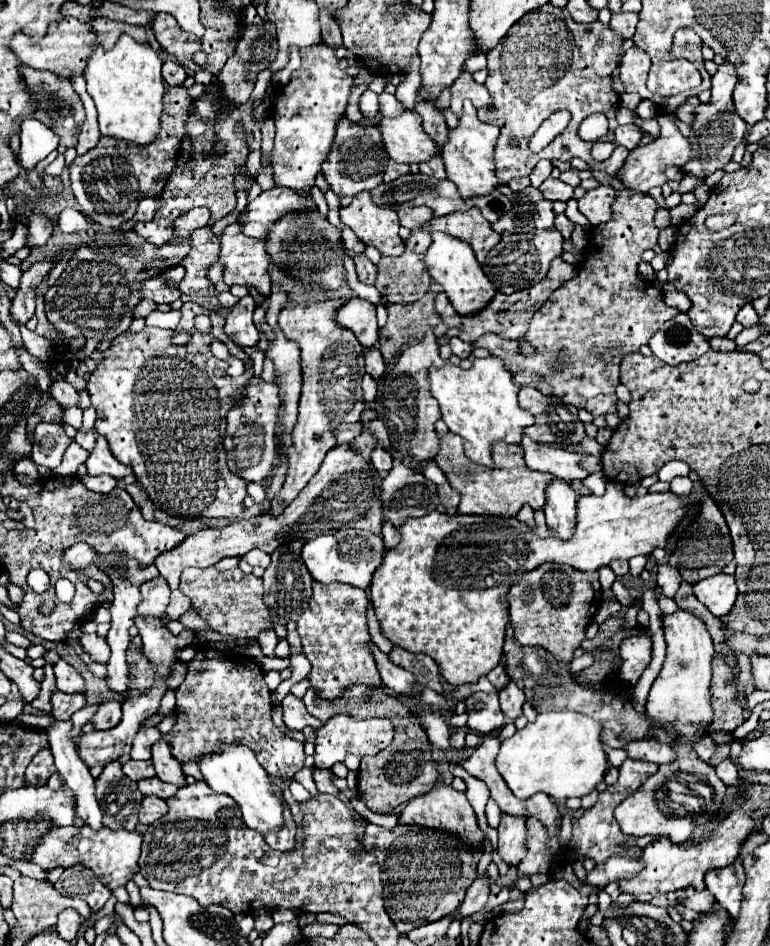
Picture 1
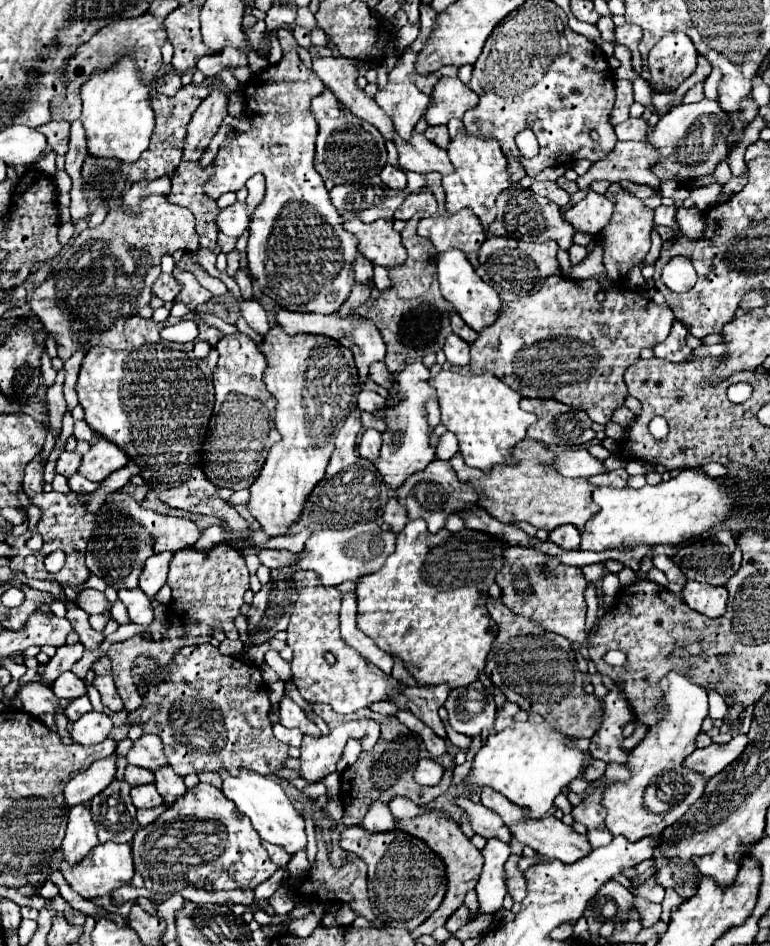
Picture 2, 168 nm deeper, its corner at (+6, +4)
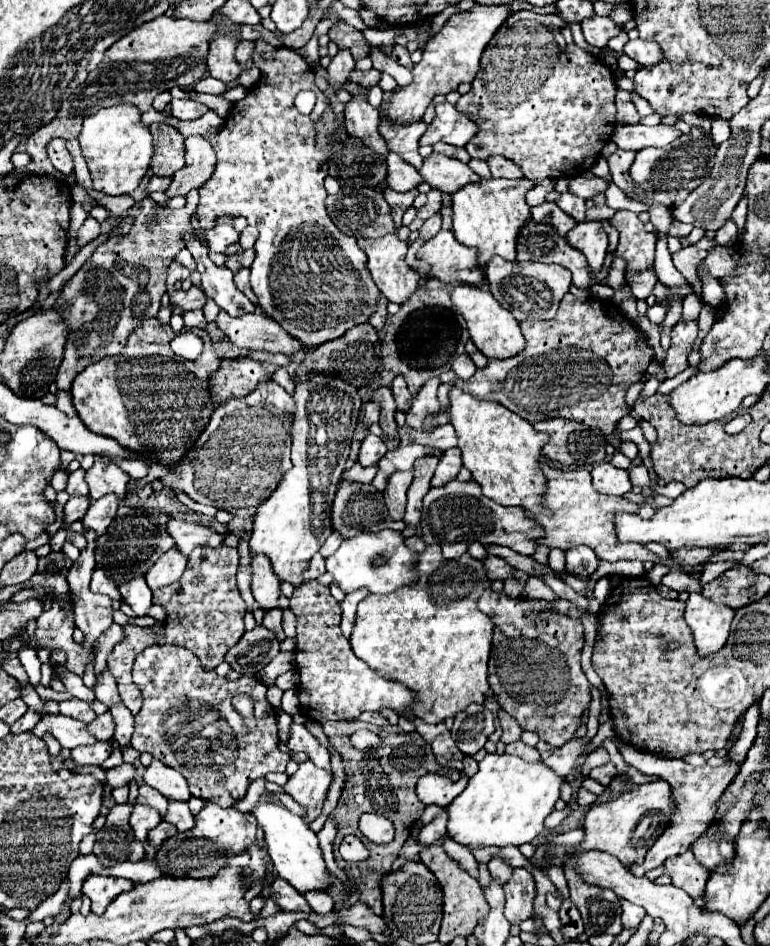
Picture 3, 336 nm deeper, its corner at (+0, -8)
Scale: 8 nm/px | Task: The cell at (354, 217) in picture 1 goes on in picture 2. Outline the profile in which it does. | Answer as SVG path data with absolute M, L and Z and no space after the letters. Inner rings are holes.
M350 220L344 222L344 230L358 238L360 254L374 266L390 270L402 266L408 258L406 248L400 242L400 234L392 228L392 220L376 220L372 224Z

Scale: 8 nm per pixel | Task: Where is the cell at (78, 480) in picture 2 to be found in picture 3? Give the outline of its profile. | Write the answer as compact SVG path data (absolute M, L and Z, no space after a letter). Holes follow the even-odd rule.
M72 496L64 508L64 520L68 524L76 522L76 520L82 520L86 510L90 506L90 496Z

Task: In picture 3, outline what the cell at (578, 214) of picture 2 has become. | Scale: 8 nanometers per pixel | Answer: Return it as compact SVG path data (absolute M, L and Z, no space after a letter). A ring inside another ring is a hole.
M592 220L592 222L580 222L576 224L568 234L566 240L584 252L584 256L588 258L588 264L594 272L598 272L602 268L602 262L606 258L606 250L608 250L608 234L602 228L602 222Z

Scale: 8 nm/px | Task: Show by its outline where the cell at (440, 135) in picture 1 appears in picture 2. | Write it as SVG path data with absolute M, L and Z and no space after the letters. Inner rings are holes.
M428 126L424 134L426 134L426 138L430 142L434 142L440 148L446 148L450 144L450 136L448 136L448 128L446 126Z

